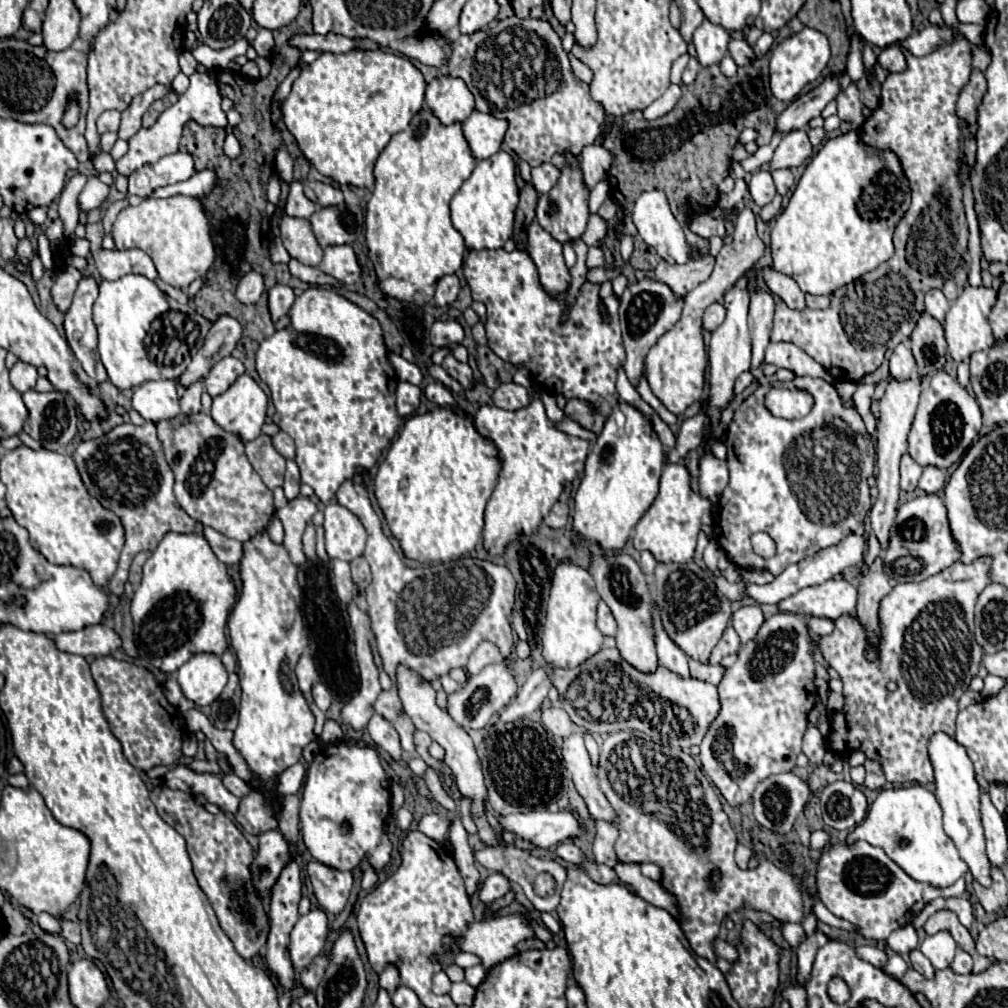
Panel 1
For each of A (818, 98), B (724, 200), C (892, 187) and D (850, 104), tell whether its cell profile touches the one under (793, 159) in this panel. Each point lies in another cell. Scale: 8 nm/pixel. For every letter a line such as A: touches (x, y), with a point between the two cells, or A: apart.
A: touches (795, 129)
B: apart
C: touches (809, 158)
D: apart

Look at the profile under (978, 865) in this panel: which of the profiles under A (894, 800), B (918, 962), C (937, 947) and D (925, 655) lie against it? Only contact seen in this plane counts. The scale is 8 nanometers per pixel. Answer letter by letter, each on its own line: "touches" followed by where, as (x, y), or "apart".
A: touches (947, 833)
B: apart
C: apart
D: touches (928, 751)

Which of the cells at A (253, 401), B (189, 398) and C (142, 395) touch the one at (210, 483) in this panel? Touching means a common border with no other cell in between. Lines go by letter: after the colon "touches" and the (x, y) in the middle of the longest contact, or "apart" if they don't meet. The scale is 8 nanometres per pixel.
A: touches (224, 429)
B: touches (190, 414)
C: touches (167, 419)

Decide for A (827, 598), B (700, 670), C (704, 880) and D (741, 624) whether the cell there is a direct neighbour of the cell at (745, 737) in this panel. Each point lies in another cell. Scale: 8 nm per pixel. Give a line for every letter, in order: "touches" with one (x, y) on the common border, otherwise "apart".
A: touches (793, 612)
B: touches (722, 678)
C: touches (706, 775)
D: touches (757, 631)

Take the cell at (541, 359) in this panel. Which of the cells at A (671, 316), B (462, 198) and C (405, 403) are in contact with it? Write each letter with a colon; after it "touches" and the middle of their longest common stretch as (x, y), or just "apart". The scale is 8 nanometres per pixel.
A: touches (620, 332)
B: touches (485, 249)
C: apart

